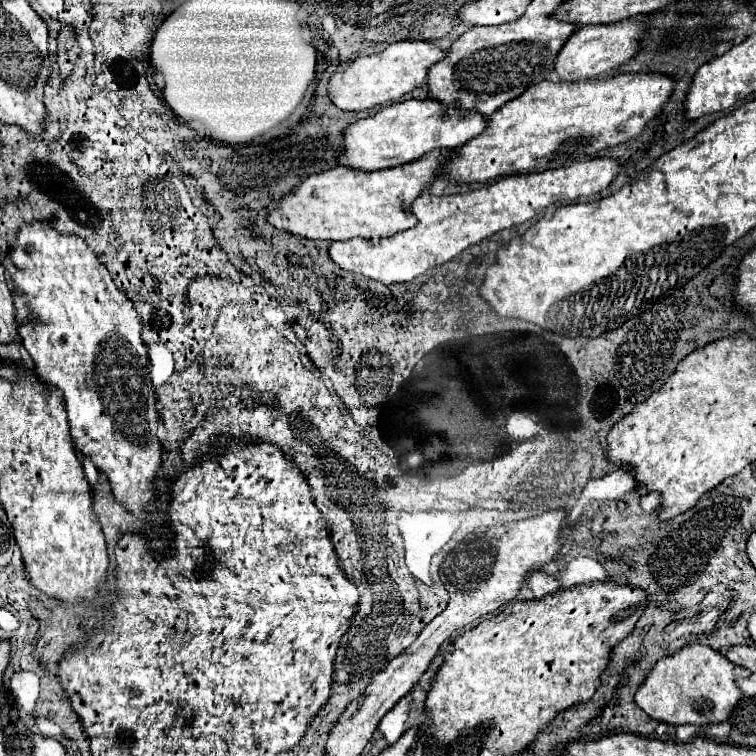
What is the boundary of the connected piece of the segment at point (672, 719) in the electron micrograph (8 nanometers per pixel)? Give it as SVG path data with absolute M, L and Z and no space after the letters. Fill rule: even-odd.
M687 644L679 652L659 658L651 672L645 676L635 692L635 704L653 720L671 726L679 724L717 724L725 722L733 706L741 700L741 690L735 686L735 678L749 676L749 670L733 664L721 652L703 646Z

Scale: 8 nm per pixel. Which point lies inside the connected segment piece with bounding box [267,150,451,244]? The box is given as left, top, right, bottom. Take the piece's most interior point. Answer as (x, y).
(339, 204)

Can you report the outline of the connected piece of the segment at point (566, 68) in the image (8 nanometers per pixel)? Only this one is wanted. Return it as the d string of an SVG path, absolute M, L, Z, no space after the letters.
M623 20L617 24L605 26L579 26L571 40L563 44L559 52L559 60L555 60L555 74L559 80L573 82L573 80L589 80L599 78L601 74L609 74L611 70L625 64L631 56L635 56L641 40L641 32L645 26L637 20Z

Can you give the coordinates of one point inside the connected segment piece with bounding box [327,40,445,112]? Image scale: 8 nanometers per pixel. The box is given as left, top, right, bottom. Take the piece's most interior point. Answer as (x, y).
(370, 81)

